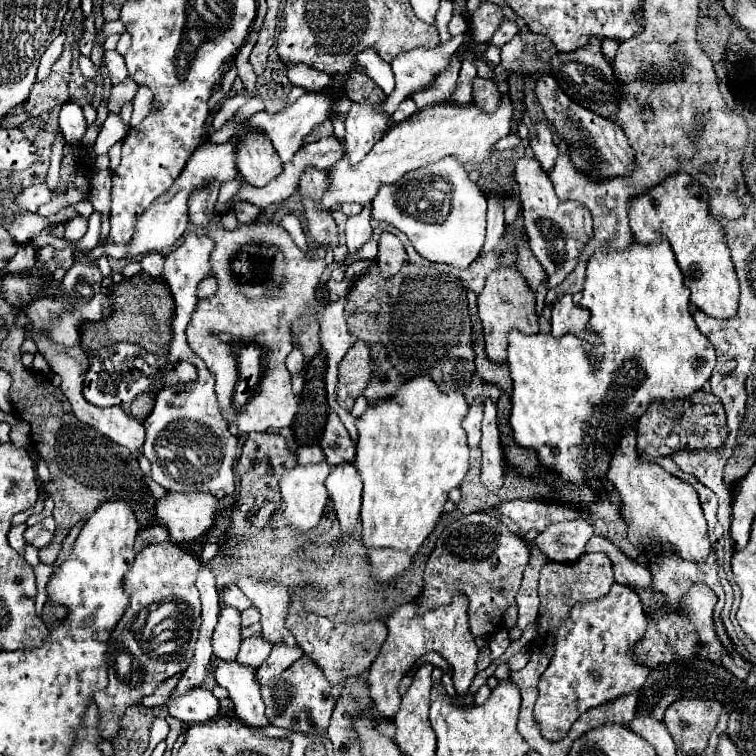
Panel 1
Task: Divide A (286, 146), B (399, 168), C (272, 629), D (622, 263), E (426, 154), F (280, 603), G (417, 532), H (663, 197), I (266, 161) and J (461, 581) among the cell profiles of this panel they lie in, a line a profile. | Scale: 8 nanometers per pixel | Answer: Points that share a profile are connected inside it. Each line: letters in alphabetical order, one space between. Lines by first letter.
A
B E
C F
D
G
H
I
J

